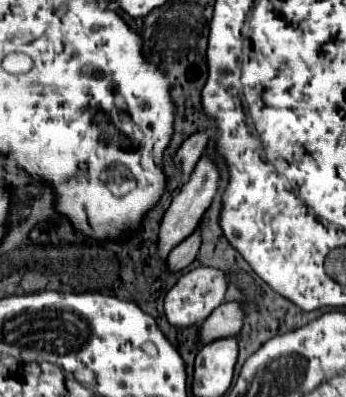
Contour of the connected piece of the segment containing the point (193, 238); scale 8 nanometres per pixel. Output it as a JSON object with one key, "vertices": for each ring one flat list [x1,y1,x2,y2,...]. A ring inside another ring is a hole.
{"vertices":[[195,229,187,239,183,239,167,257,167,263,169,263,169,269,171,271,181,271,185,269,187,265,193,263,193,259,197,257,197,251,201,247,201,231]]}

